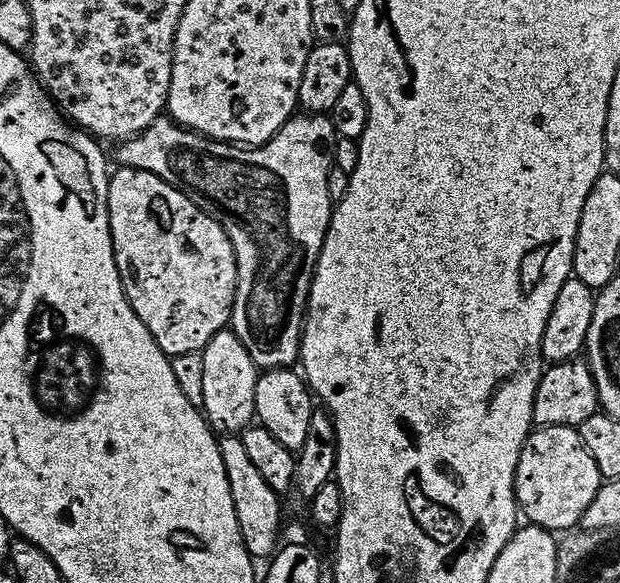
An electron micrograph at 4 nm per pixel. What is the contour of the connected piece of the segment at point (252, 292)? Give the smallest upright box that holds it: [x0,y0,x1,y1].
[116,113,337,368]

